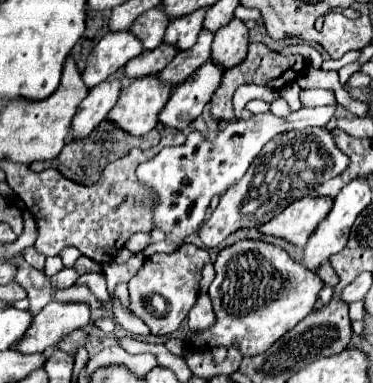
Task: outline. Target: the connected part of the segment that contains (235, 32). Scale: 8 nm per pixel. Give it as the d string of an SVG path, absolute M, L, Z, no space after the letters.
M233 18L227 26L215 32L211 60L221 64L225 70L229 70L231 66L243 62L247 54L247 46L249 46L249 30L239 18Z

